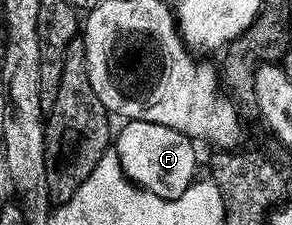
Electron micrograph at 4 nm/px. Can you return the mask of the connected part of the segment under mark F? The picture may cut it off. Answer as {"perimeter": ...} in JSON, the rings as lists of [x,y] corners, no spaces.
{"perimeter":[[[126,120],[121,126],[120,133],[118,130],[115,137],[115,152],[128,179],[162,199],[173,200],[181,197],[197,177],[194,140],[188,138],[183,131],[148,121]]]}

